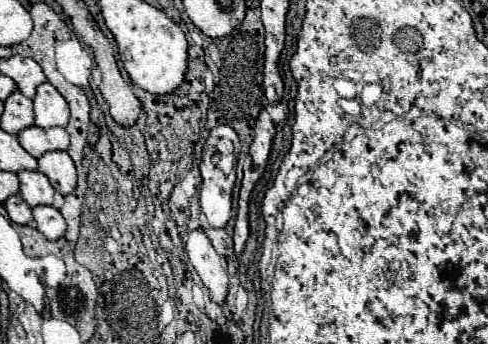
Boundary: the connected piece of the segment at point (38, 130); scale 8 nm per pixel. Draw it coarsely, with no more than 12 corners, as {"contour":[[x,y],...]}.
{"contour":[[28,127],[20,145],[32,155],[66,151],[64,127]]}

